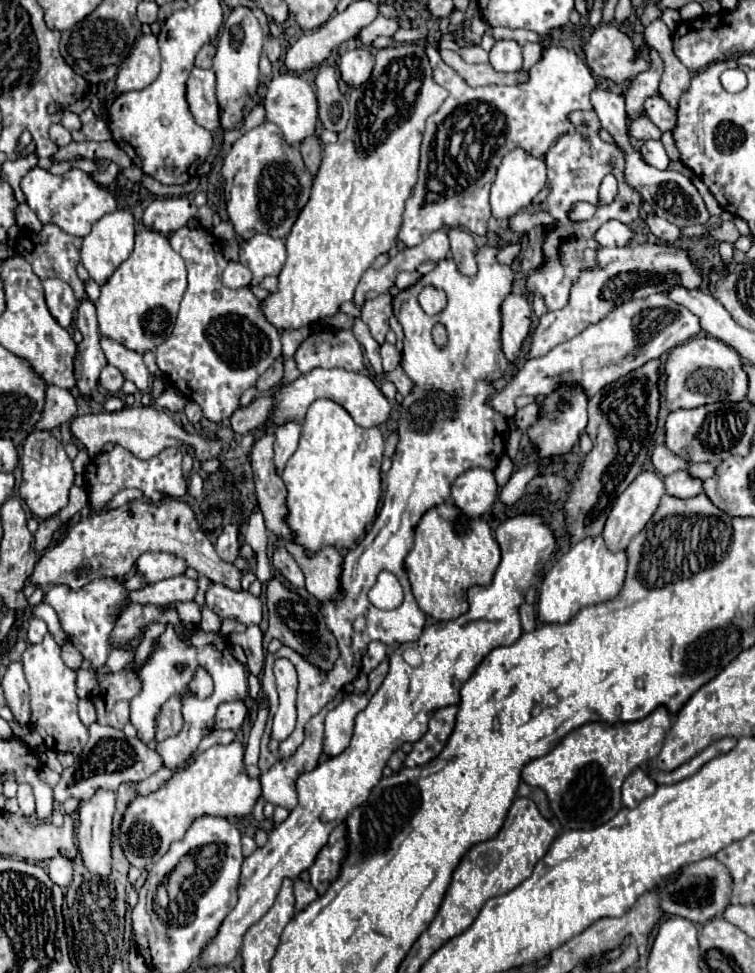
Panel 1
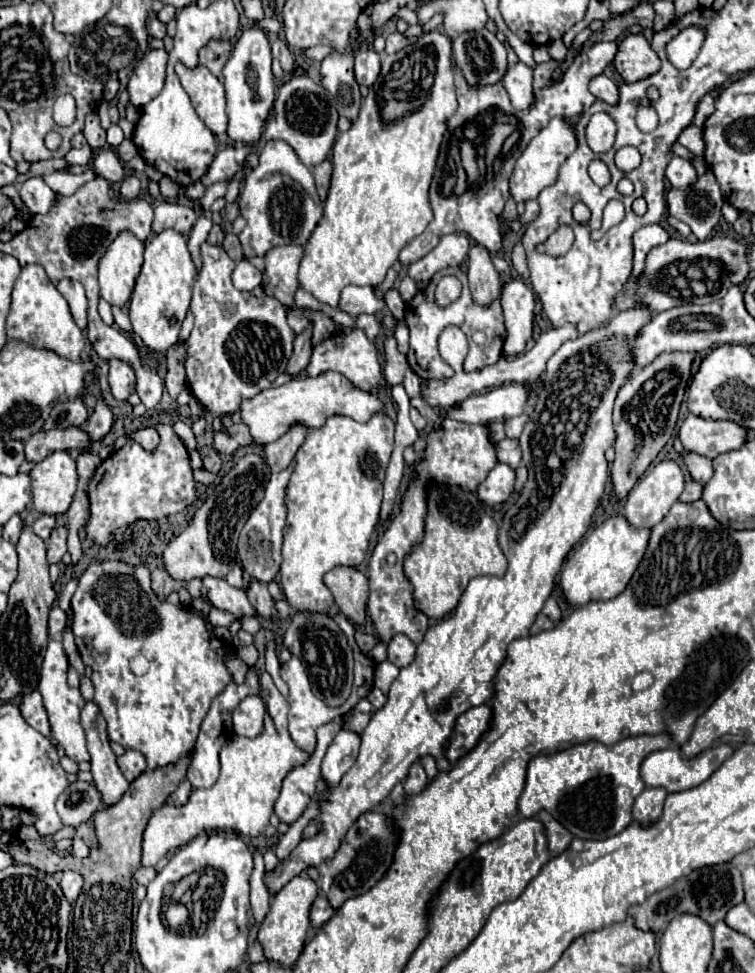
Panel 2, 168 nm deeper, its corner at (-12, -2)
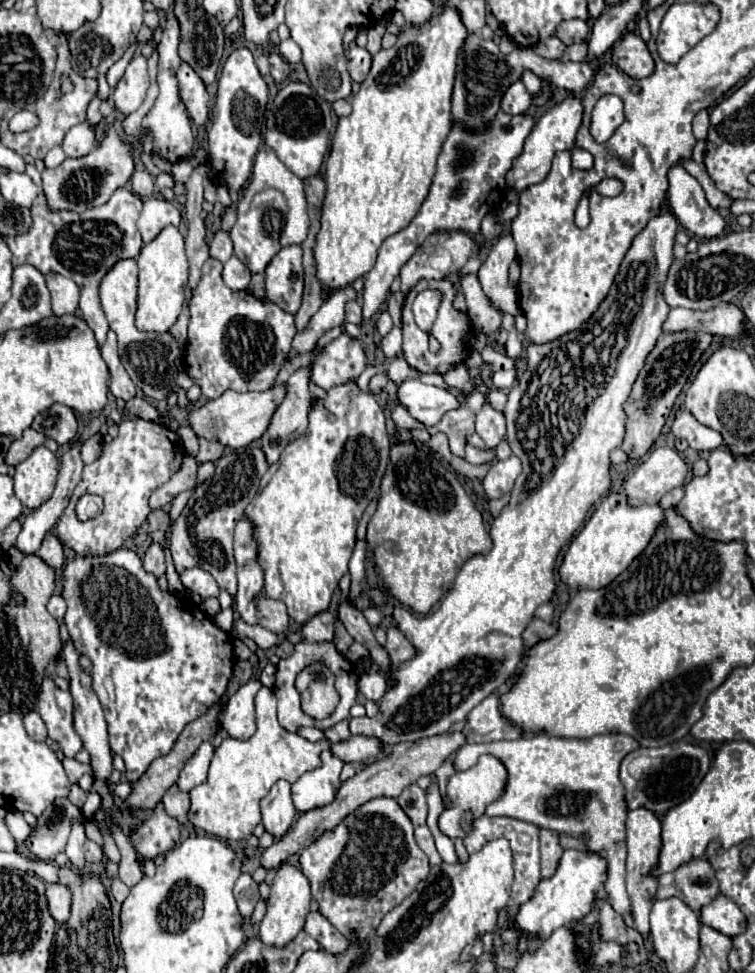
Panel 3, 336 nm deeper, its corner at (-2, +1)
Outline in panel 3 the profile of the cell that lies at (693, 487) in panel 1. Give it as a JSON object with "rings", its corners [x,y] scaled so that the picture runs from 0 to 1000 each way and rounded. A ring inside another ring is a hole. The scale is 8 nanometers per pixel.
{"rings":[[[893,502],[893,504],[887,504],[887,506],[874,514],[874,520],[877,520],[877,522],[895,520],[895,518],[903,514],[903,510],[906,510],[906,502]]]}

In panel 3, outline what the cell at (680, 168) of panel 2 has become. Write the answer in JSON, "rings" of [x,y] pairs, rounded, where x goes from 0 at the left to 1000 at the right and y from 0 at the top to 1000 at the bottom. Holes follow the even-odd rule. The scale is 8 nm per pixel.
{"rings":[[[895,169],[885,175],[885,189],[887,212],[914,240],[925,245],[946,245],[956,240],[962,228],[951,216],[940,214],[932,195],[919,181]]]}

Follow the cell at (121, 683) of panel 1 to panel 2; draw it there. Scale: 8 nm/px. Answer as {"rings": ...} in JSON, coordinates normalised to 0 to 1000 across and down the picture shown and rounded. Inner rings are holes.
{"rings":[[[125,577],[114,583],[114,587],[109,589],[106,593],[106,599],[103,599],[103,605],[95,614],[95,626],[98,626],[98,642],[95,642],[95,649],[98,649],[98,655],[101,655],[101,665],[103,665],[103,671],[109,675],[109,679],[114,683],[122,686],[122,702],[125,702],[125,720],[130,723],[140,743],[143,743],[143,755],[151,764],[159,764],[162,768],[167,770],[177,770],[177,772],[185,772],[191,778],[193,778],[193,784],[196,784],[196,792],[204,792],[209,788],[217,788],[217,786],[225,786],[225,784],[233,784],[238,778],[244,778],[244,774],[252,774],[252,770],[260,766],[260,757],[262,757],[262,751],[265,751],[265,745],[278,729],[278,723],[281,718],[294,712],[299,708],[299,704],[307,700],[307,694],[299,686],[299,673],[310,669],[307,661],[297,661],[283,646],[275,644],[275,636],[262,632],[260,628],[244,624],[244,622],[228,622],[223,618],[215,618],[209,616],[209,612],[201,607],[199,603],[199,587],[196,583],[191,581],[170,581],[170,579],[162,579],[162,577]]]}

